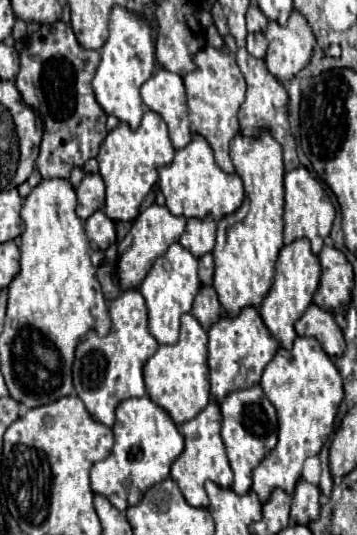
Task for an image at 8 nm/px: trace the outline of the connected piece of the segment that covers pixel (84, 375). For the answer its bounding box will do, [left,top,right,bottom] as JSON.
[73,289,159,427]

